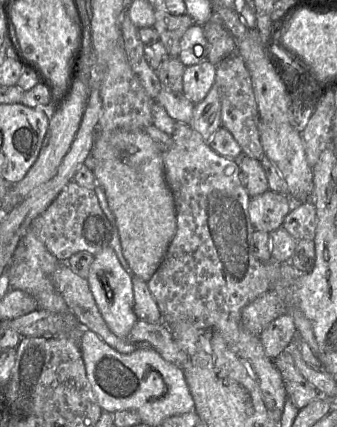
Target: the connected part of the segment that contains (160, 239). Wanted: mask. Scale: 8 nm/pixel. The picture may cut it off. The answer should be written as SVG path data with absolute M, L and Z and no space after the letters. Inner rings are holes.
M98 124L94 146L84 165L92 169L97 184L104 191L131 274L147 282L164 259L177 227L173 194L164 176L163 151L144 131L100 131Z

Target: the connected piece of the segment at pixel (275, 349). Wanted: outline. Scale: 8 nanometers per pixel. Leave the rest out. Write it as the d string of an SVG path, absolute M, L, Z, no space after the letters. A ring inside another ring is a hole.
M290 313L270 322L260 334L265 355L273 361L296 337L297 329Z

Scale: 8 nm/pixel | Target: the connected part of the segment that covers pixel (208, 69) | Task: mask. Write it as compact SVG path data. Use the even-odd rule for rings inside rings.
M205 60L186 67L183 74L183 94L193 103L201 102L215 83L216 66Z

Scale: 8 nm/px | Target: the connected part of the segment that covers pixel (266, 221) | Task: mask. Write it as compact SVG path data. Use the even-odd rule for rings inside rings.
M268 189L263 194L250 197L249 217L255 230L272 233L282 226L292 209L293 203L287 195Z

